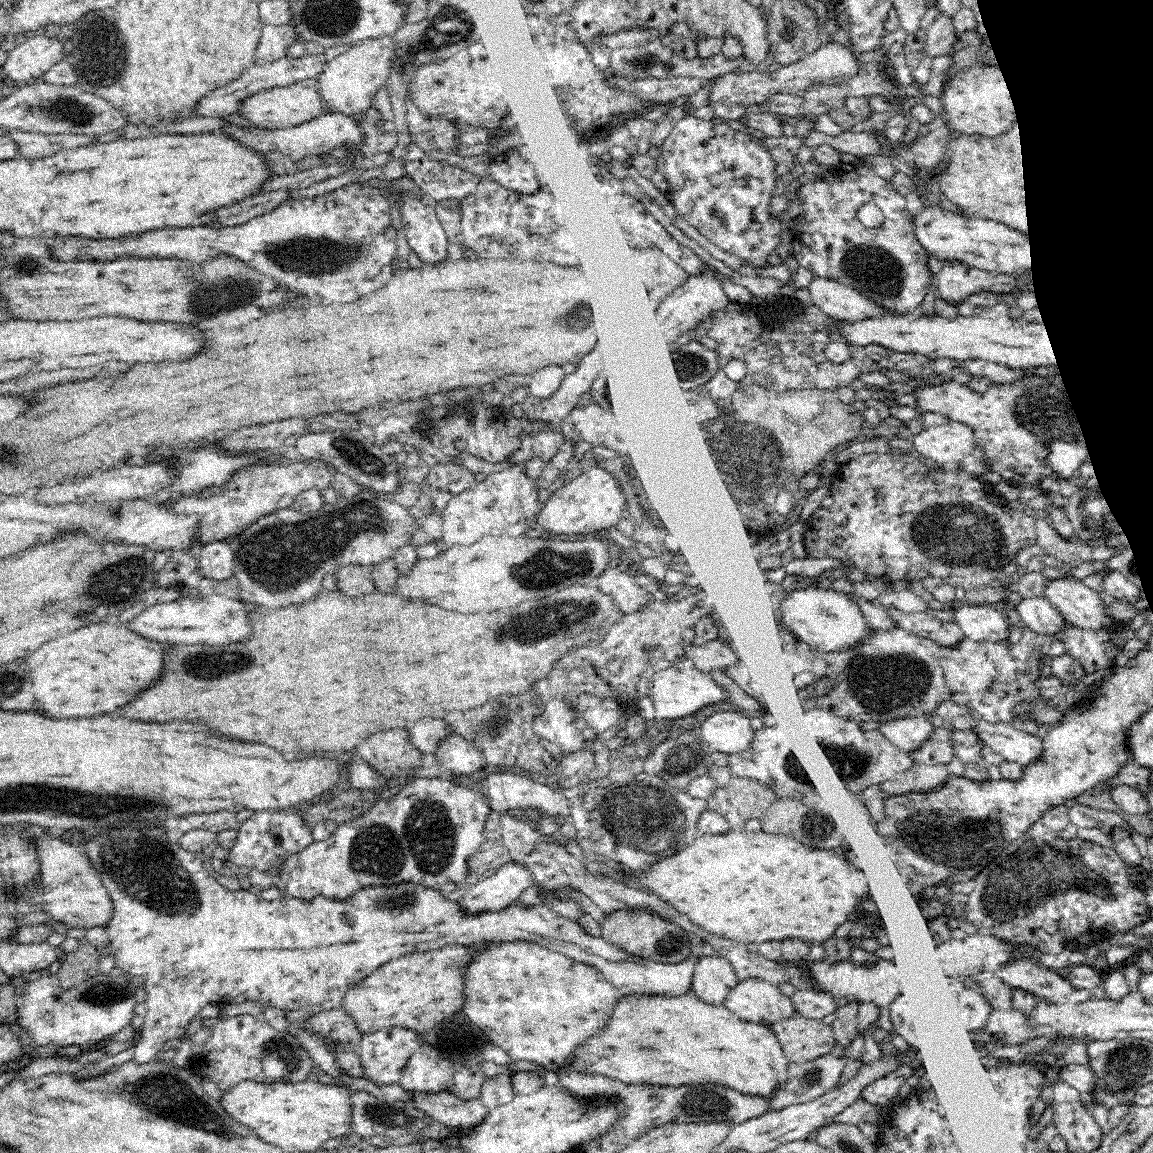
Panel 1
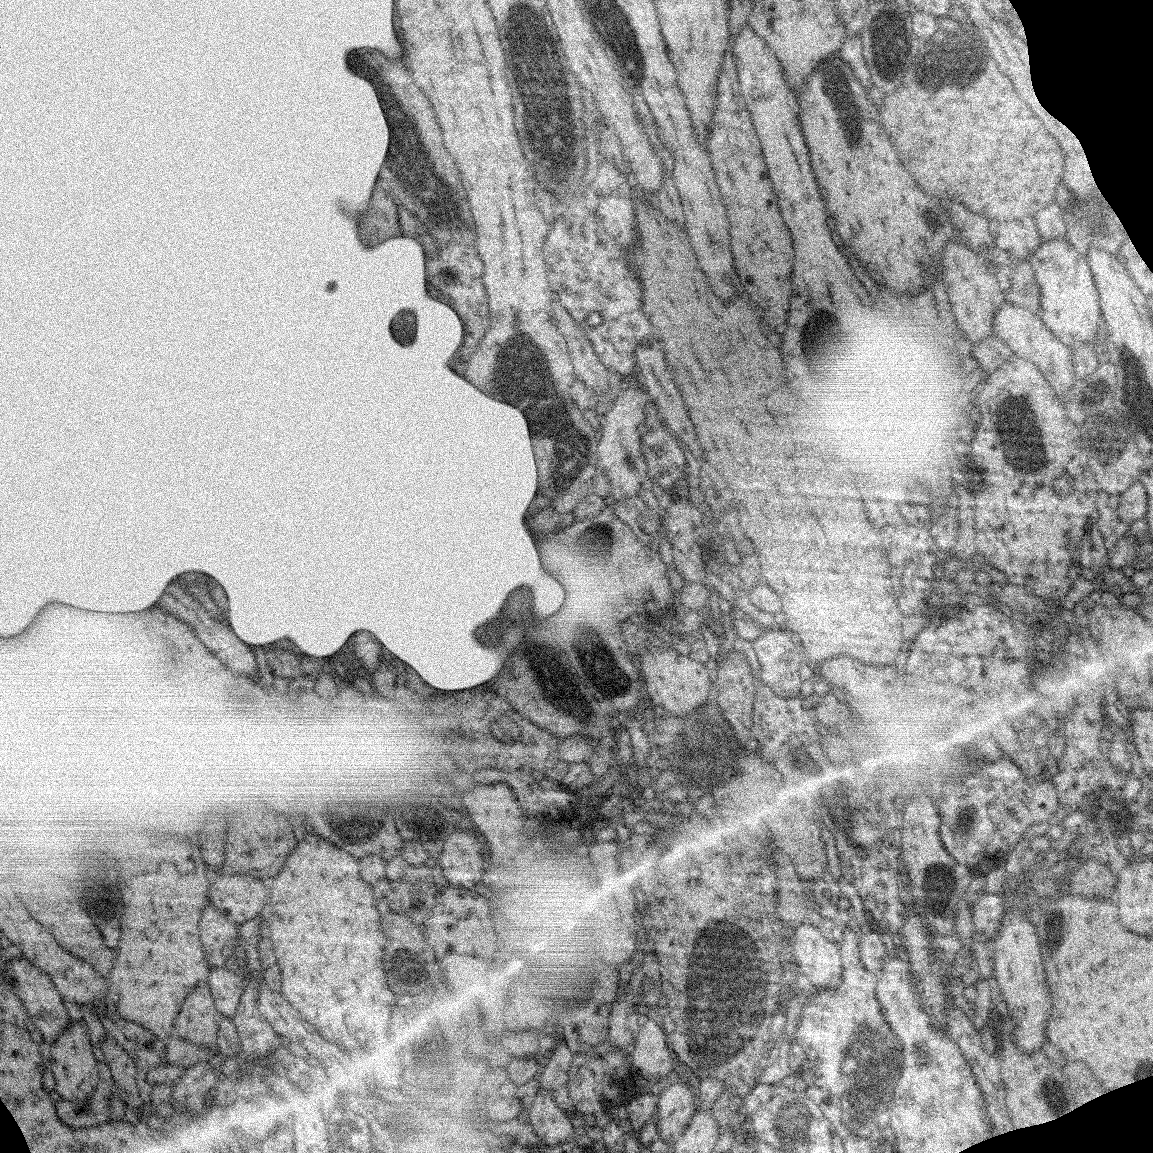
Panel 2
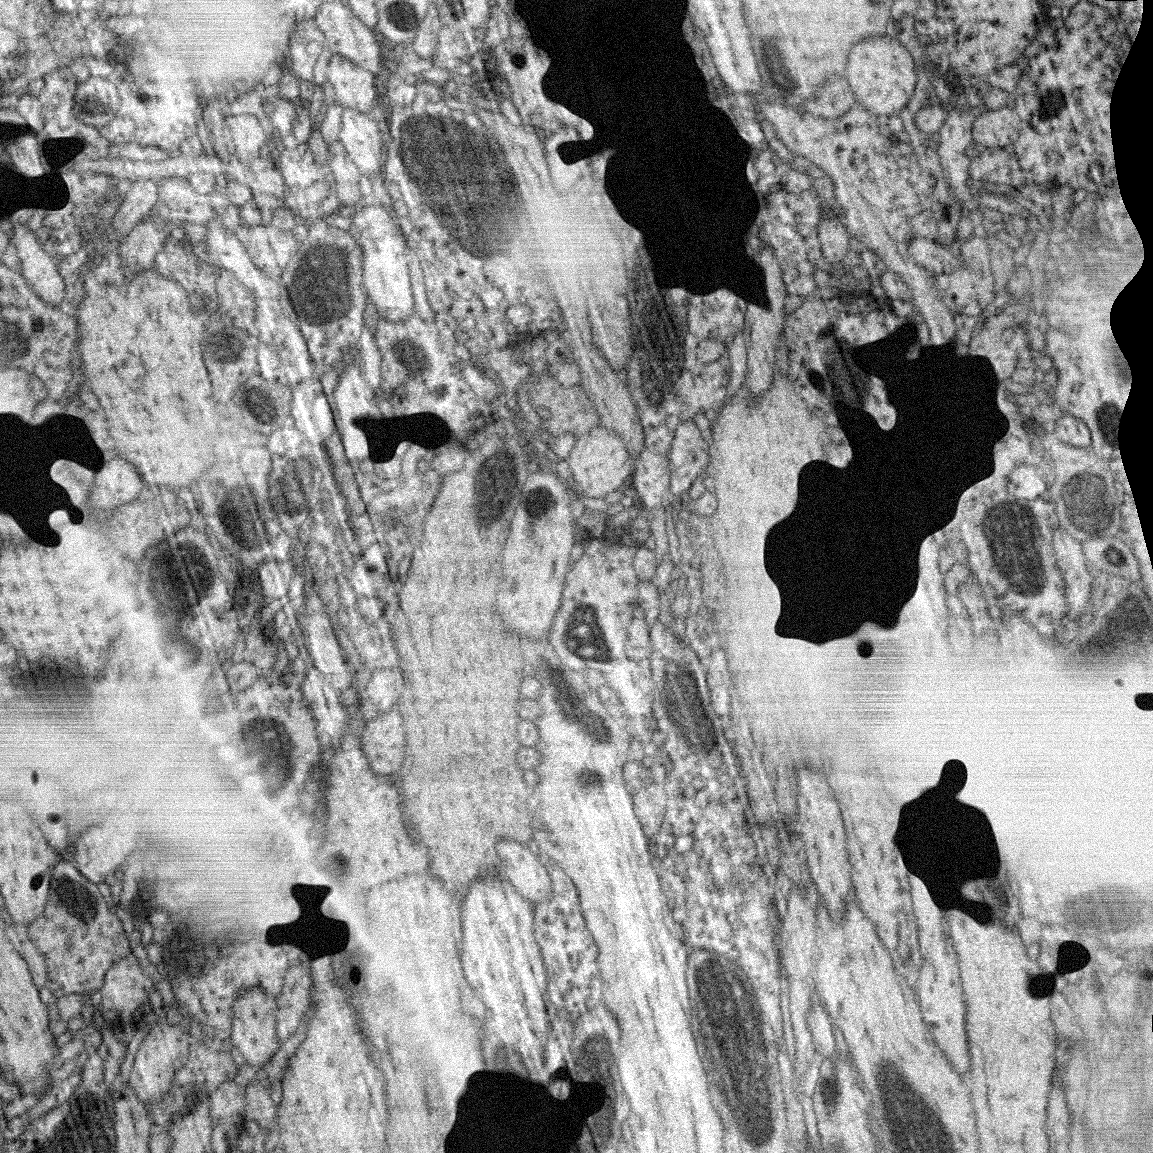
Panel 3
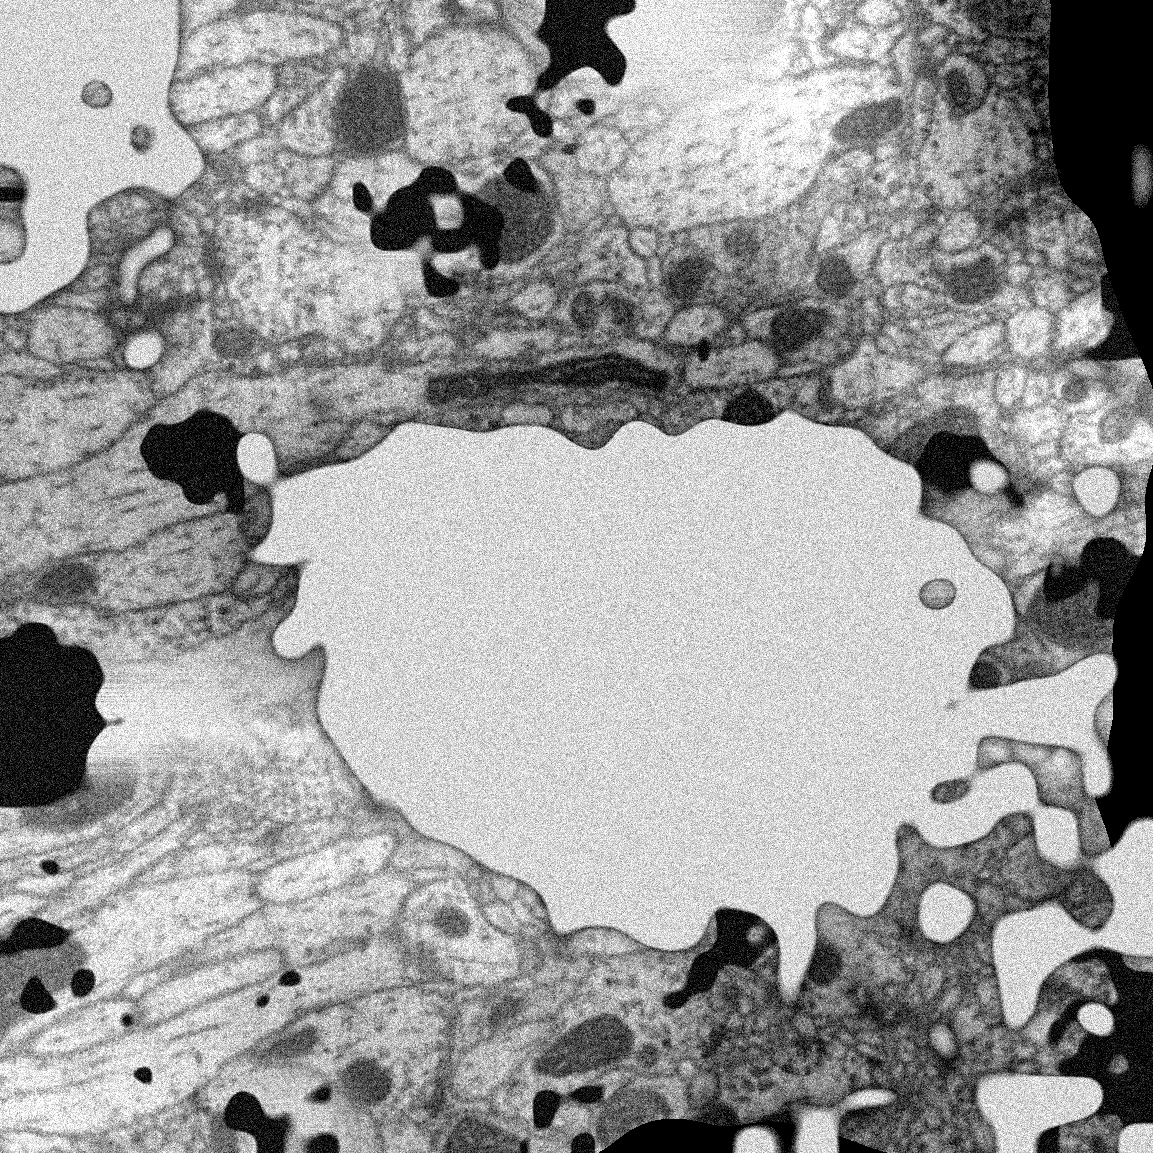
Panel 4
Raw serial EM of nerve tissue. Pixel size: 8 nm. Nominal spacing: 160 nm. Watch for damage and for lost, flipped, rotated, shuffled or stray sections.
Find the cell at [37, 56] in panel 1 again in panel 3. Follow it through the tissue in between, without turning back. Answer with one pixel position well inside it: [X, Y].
[1120, 994]

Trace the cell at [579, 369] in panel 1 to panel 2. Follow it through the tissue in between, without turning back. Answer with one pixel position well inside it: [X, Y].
[868, 690]

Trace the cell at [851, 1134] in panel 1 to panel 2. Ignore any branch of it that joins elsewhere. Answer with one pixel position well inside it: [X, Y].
[93, 1111]

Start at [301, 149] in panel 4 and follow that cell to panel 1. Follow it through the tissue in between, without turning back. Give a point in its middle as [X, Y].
[428, 1071]

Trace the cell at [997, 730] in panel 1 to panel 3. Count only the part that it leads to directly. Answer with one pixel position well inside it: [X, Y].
[243, 134]

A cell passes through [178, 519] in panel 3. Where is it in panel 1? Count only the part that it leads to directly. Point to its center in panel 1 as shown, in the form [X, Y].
[639, 933]

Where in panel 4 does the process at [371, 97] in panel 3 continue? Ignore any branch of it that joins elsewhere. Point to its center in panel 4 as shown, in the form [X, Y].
[1029, 332]

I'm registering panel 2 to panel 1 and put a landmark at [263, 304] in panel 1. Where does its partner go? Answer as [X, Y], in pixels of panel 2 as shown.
[757, 290]

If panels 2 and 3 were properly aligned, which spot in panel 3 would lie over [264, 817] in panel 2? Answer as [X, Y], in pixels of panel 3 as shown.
[160, 553]

